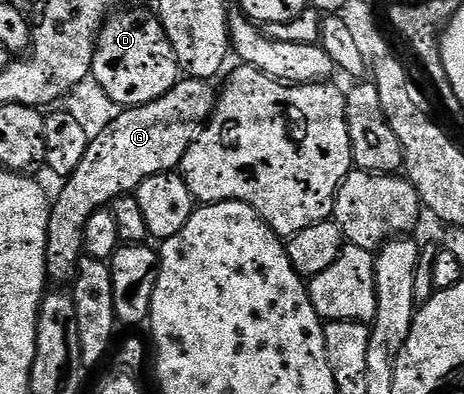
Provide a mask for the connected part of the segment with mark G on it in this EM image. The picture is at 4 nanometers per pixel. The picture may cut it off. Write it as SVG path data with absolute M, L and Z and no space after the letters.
M182 77L177 80L163 97L151 101L147 105L126 107L103 129L99 137L90 139L87 153L83 153L83 161L79 161L79 169L64 180L61 192L55 195L49 209L49 228L47 229L47 257L45 258L45 274L54 284L69 285L77 278L77 266L85 249L83 233L91 213L108 208L120 195L131 195L137 186L147 177L168 175L176 172L181 166L187 149L199 137L199 133L209 122L217 106L218 88L208 79Z

